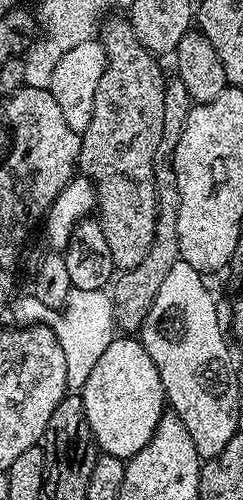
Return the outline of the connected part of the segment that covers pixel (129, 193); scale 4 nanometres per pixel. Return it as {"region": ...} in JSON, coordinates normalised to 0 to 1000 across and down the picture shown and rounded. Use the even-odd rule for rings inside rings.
{"region":[[[523,36],[510,38],[444,38],[424,40],[420,52],[403,62],[403,84],[428,94],[428,104],[444,116],[444,134],[420,146],[420,162],[403,162],[403,178],[387,184],[387,226],[370,234],[370,250],[337,266],[329,280],[329,316],[321,334],[342,356],[366,358],[379,376],[395,382],[395,414],[403,416],[403,444],[420,466],[436,474],[436,492],[453,498],[453,514],[461,516],[465,536],[490,538],[498,544],[551,538],[568,530],[584,530],[588,516],[601,506],[617,506],[617,490],[634,490],[634,458],[642,456],[642,364],[634,362],[634,314],[650,290],[667,282],[667,232],[675,218],[675,168],[683,164],[683,148],[658,136],[663,120],[626,104],[601,98],[601,90],[584,90],[584,82],[568,82],[568,74],[551,66],[539,44]]]}

